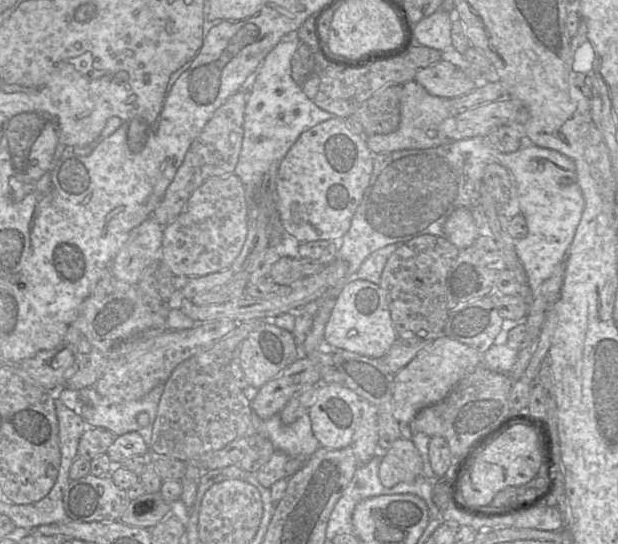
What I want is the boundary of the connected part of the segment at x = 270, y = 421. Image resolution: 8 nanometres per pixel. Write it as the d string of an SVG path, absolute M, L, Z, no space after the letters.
M251 409L250 420L249 432L256 432L266 437L271 441L275 450L295 460L306 462L321 447L312 432L308 413L299 417L292 424L284 425L279 414L261 419Z

